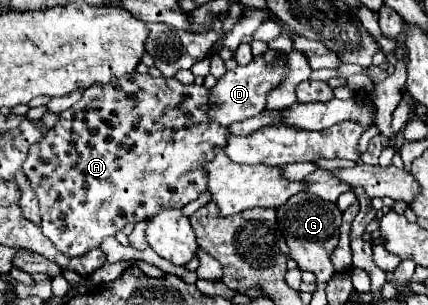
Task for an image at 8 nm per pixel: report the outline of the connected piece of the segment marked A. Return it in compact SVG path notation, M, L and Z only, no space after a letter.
M129 73L125 77L115 77L113 81L105 83L105 85L91 85L85 89L83 99L73 105L71 109L67 109L65 113L59 115L59 121L55 127L51 127L45 137L37 143L29 147L29 157L23 163L25 175L29 177L29 183L33 185L33 191L37 193L39 199L39 207L41 207L41 231L45 233L45 237L49 237L53 241L53 245L63 251L69 253L71 257L79 257L85 255L89 249L99 247L101 241L109 235L115 235L117 231L121 231L127 223L139 223L145 217L149 217L151 213L157 213L157 209L161 207L185 207L189 201L197 199L201 193L207 191L207 171L205 171L205 163L209 163L215 157L215 147L225 147L227 139L229 139L229 129L217 123L211 123L211 119L207 117L207 111L213 107L213 103L209 101L209 89L205 85L183 85L177 79L165 79L165 77L151 77L151 75L139 75Z

